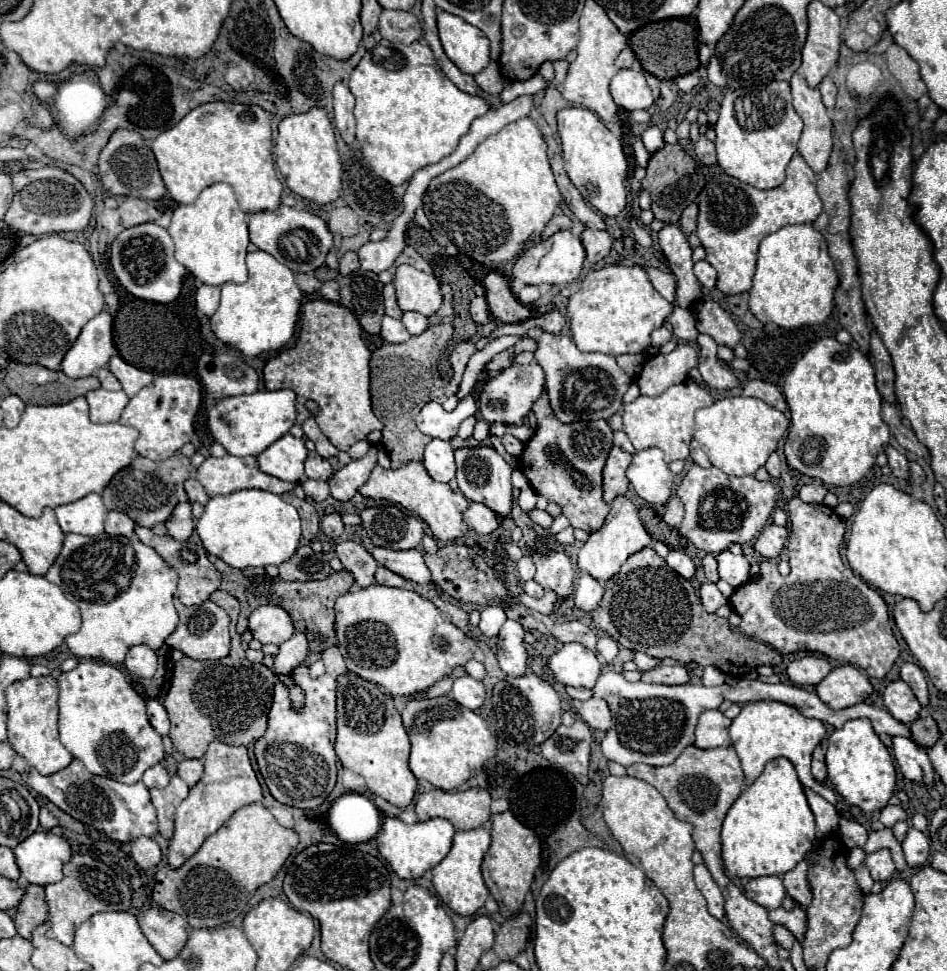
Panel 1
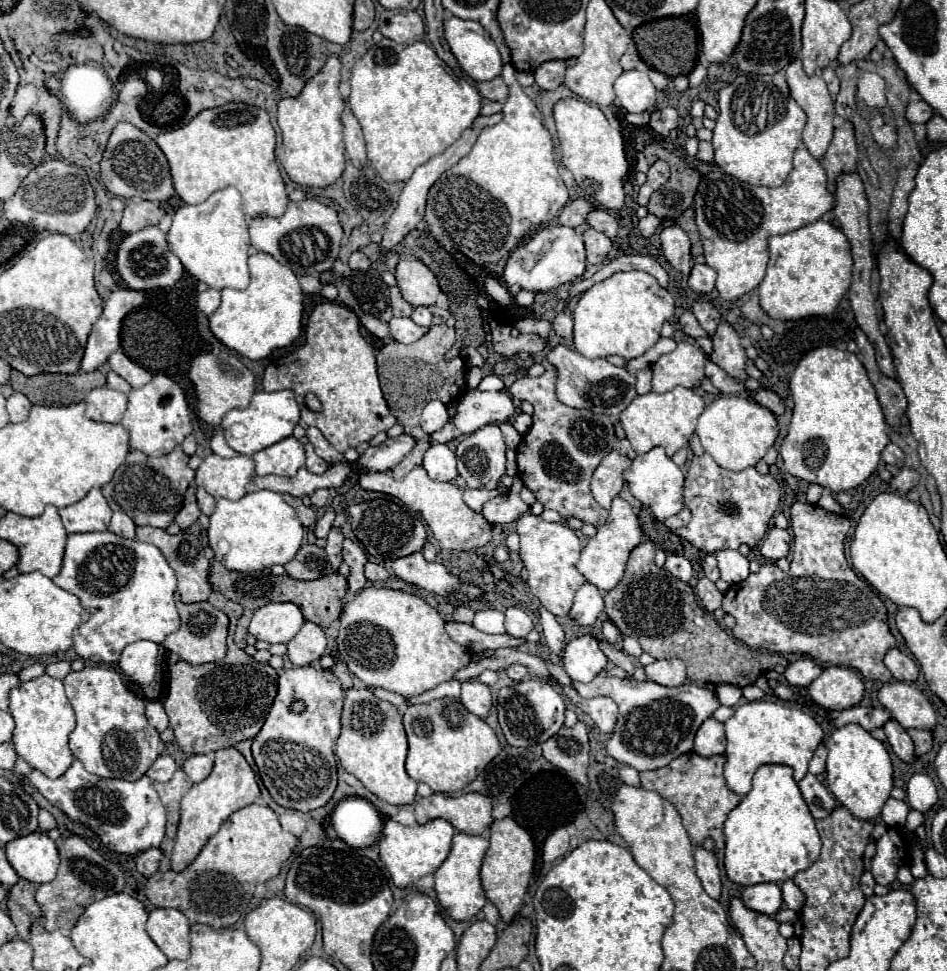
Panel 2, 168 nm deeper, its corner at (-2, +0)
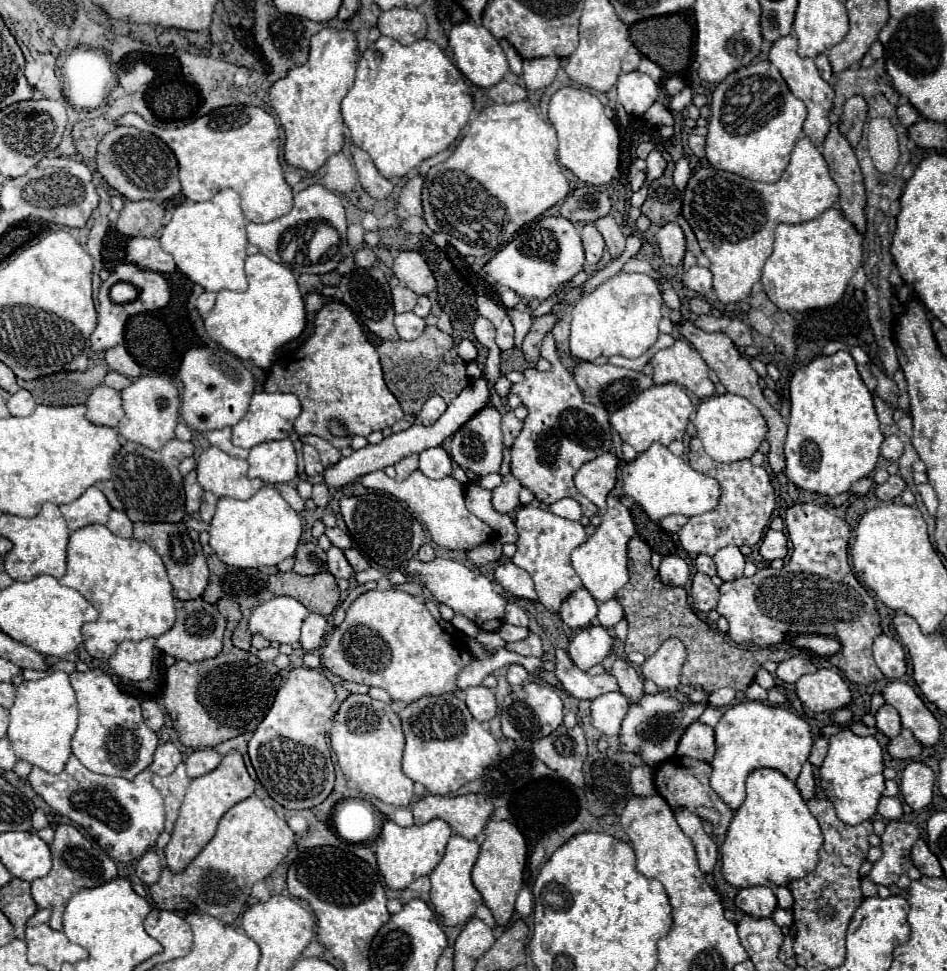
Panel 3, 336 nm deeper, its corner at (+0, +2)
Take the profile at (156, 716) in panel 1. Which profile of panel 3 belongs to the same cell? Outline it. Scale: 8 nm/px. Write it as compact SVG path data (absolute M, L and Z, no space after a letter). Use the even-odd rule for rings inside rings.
M147 699L141 703L141 708L147 727L159 731L165 723L165 711L159 707L159 703L154 699Z

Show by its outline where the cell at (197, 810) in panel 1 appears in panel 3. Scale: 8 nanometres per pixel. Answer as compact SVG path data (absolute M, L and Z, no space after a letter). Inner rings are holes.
M239 751L225 753L217 769L213 769L211 773L207 773L203 777L193 779L191 785L189 785L189 789L187 789L187 795L185 795L185 799L181 803L179 817L177 817L175 829L171 833L171 841L165 847L167 867L171 871L175 871L175 873L183 871L195 859L195 855L211 841L211 837L215 835L215 829L217 829L219 819L235 803L251 797L253 791L255 791L255 783L249 777L249 773L245 769L245 763L243 763L243 757L241 757Z

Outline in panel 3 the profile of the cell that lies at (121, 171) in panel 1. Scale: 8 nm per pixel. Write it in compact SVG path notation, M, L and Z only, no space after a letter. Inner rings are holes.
M115 127L109 131L97 147L95 161L103 179L131 201L163 201L177 195L181 189L177 179L177 159L173 151L159 137L135 127Z

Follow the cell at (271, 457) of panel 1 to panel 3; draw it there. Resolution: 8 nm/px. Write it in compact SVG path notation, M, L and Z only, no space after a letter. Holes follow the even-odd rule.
M291 439L255 445L247 457L249 475L267 483L289 483L297 477L297 453Z

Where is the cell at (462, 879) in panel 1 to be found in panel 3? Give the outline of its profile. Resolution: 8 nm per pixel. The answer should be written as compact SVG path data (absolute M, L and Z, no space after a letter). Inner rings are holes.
M453 833L449 843L447 843L447 851L445 851L441 863L429 875L429 879L431 879L431 903L433 903L435 911L443 917L445 925L467 923L475 915L475 909L483 903L479 891L475 889L475 885L471 881L471 869L477 861L479 849L481 847L477 841L471 841L471 839L465 839L465 837Z

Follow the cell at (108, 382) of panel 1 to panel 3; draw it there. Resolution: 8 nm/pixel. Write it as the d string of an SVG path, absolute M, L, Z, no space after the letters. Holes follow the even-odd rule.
M109 371L107 373L107 387L113 387L113 389L117 389L117 391L121 391L121 389L125 389L125 387L129 387L131 385L131 379L129 377L125 377L125 375L121 375L121 373L117 373L117 371Z

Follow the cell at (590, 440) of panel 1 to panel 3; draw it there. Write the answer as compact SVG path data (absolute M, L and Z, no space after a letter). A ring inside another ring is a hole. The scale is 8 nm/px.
M547 333L543 339L541 357L551 361L551 369L545 373L527 369L523 371L525 379L511 387L511 393L519 395L529 411L529 415L525 417L525 427L511 447L511 473L543 505L553 505L559 499L573 497L581 505L585 517L599 515L601 511L581 493L577 493L573 477L579 467L583 467L583 463L611 449L609 413L603 407L595 407L583 401L577 383L557 357L555 339L551 333Z

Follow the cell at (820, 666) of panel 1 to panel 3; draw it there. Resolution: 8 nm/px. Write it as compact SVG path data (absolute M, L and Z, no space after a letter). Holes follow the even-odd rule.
M795 655L795 657L779 663L777 677L787 685L795 685L799 681L799 677L803 677L807 673L815 673L815 671L817 671L817 667L809 659L803 659L803 657Z

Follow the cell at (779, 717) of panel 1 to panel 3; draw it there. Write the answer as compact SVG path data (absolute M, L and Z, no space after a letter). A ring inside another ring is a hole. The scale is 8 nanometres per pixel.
M741 701L727 709L715 727L717 757L711 761L711 787L731 807L737 809L745 801L745 779L751 771L771 767L795 781L813 747L811 725L795 711L783 705L767 705L761 701Z

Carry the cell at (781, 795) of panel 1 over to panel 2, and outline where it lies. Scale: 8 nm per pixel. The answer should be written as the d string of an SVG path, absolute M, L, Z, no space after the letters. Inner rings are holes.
M763 765L753 775L753 789L729 813L725 821L725 871L727 877L739 885L779 883L793 879L795 873L809 869L821 851L821 839L815 829L815 819L793 779L793 769L785 765Z

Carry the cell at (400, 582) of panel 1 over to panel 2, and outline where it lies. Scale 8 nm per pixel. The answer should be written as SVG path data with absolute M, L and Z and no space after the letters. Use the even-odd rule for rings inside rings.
M367 561L365 563L365 577L369 581L387 581L389 579L389 573L387 573L387 569L383 565L377 565L377 563Z

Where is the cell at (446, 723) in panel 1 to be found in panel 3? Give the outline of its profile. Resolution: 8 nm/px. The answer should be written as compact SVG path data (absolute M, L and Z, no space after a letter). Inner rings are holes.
M447 693L421 697L407 705L399 717L405 733L403 773L413 781L423 783L433 795L455 793L465 783L479 779L485 767L499 755L495 737L477 719L473 719L459 695Z

